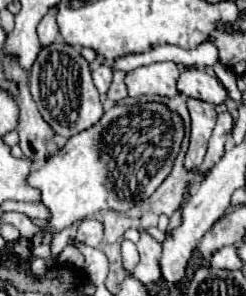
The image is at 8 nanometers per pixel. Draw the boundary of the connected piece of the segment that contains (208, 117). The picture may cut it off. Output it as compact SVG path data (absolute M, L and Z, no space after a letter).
M186 99L192 127L190 127L190 147L184 159L186 169L194 169L202 165L202 159L206 155L206 143L212 135L212 129L216 125L216 109L214 105L200 101L200 99Z

